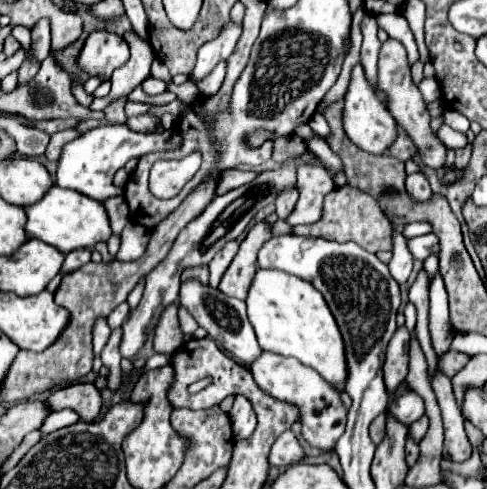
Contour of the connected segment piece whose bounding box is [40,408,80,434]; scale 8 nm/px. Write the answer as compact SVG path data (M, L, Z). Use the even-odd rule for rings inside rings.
M64 408L64 410L58 410L58 412L52 412L52 416L48 416L48 422L40 428L42 432L54 432L54 430L58 430L58 428L64 428L64 426L70 426L70 424L74 424L74 422L78 422L78 414L74 412L74 410L70 410L70 408Z

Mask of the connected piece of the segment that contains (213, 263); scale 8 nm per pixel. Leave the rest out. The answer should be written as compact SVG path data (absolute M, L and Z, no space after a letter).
M232 240L232 242L228 242L212 260L210 260L210 286L218 286L220 284L220 278L224 276L224 272L226 272L226 268L230 266L230 262L232 262L232 258L236 256L236 252L238 252L238 242L236 240Z

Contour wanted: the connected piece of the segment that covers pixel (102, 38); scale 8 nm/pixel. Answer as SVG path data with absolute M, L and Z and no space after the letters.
M106 28L92 30L84 40L84 46L76 58L78 68L100 80L110 80L112 72L124 66L130 58L126 40Z

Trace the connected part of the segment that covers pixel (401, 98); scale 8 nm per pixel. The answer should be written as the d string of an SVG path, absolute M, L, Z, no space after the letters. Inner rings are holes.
M386 40L380 48L380 60L378 60L378 88L386 92L388 96L388 110L390 114L396 118L396 122L406 130L406 134L412 138L412 142L418 146L418 154L422 158L422 162L428 168L440 170L442 162L446 162L446 146L442 144L442 140L436 136L436 132L430 126L430 112L426 108L426 102L422 100L422 94L418 90L418 86L412 84L410 78L410 66L406 60L406 48L400 40Z

